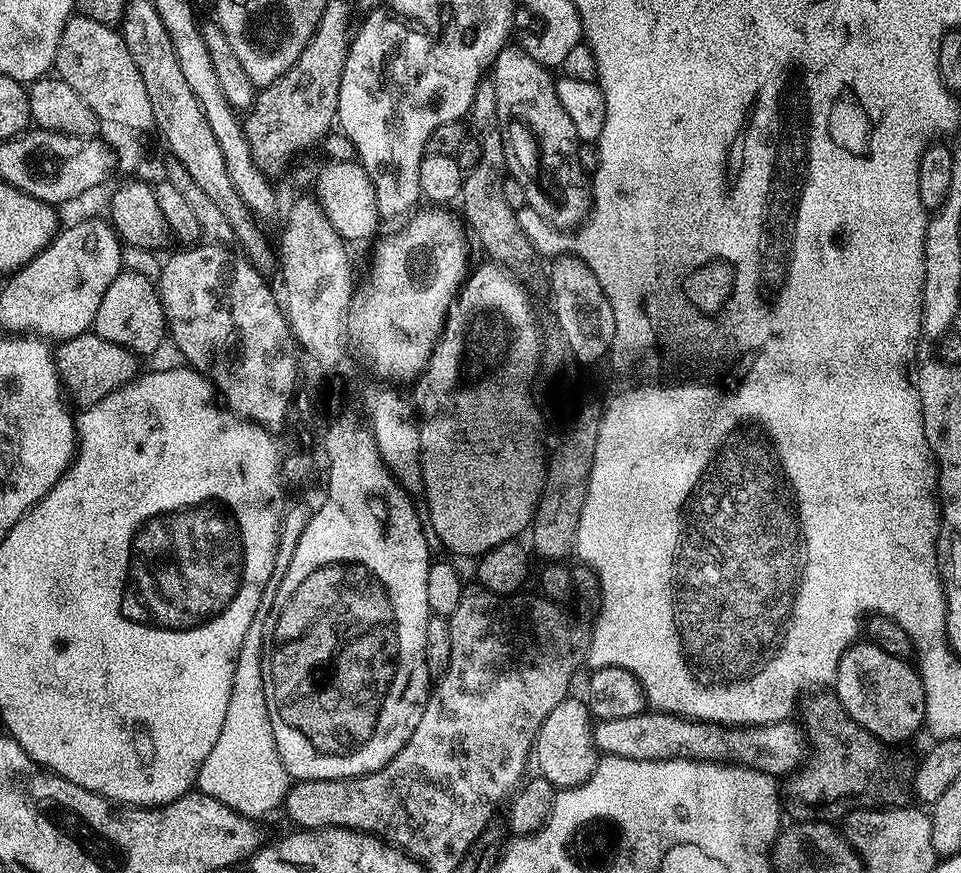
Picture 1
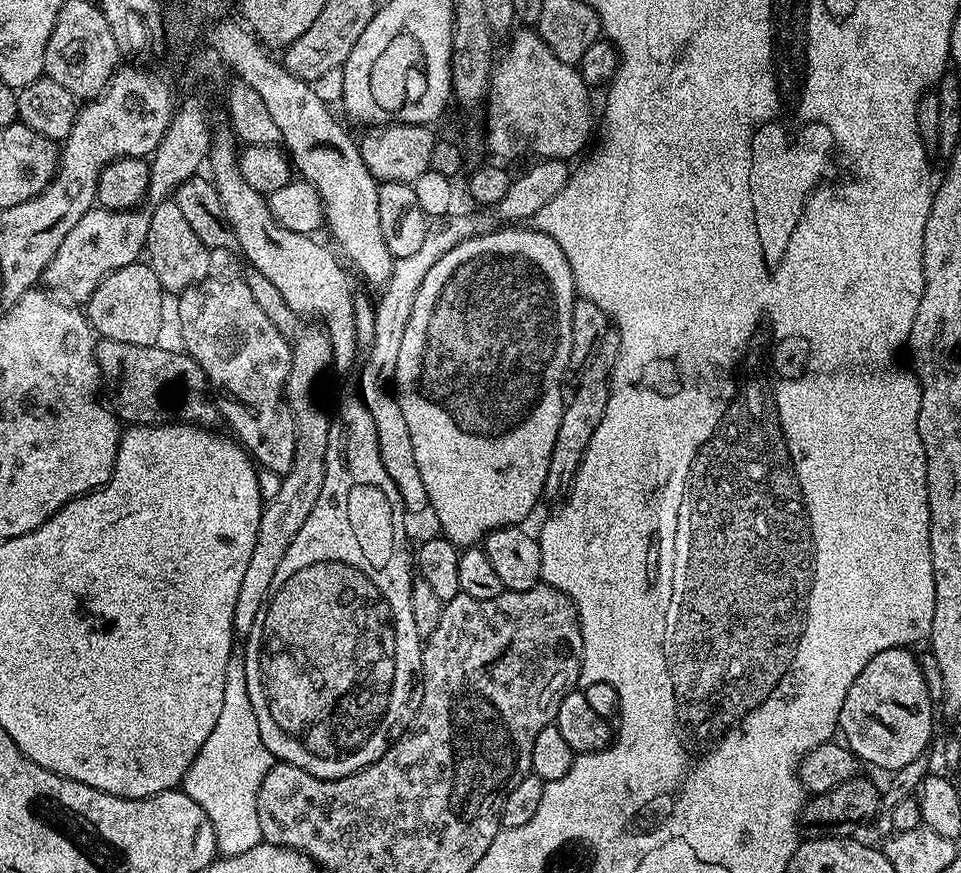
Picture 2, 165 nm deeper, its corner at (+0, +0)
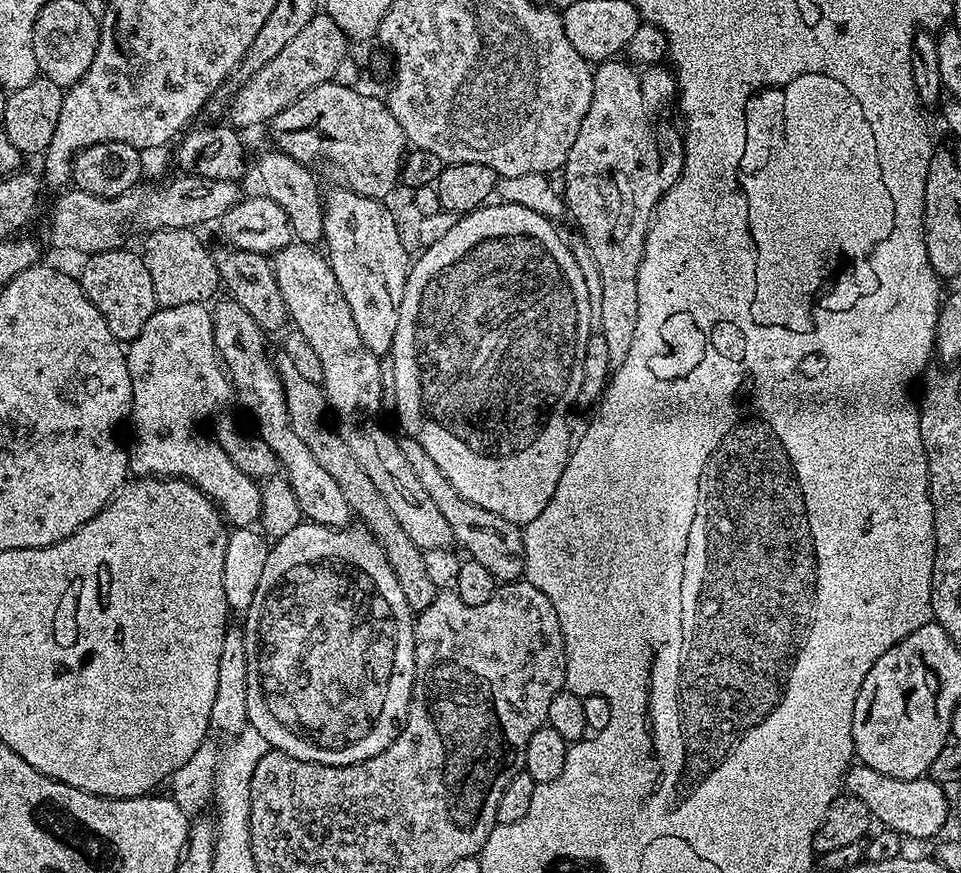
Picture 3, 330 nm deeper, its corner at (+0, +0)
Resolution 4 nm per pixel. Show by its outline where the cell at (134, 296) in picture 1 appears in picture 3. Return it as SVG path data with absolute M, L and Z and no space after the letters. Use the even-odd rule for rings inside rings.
M127 247L111 248L109 252L93 252L87 257L84 269L78 272L78 279L86 298L94 302L98 314L106 318L106 326L110 326L110 334L121 342L130 342L142 334L142 326L150 322L152 315L156 313L158 307L154 298L154 281L150 279L150 270L146 270L146 262L139 251L128 252Z

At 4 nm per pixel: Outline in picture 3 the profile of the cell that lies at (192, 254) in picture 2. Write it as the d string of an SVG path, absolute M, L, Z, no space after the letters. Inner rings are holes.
M163 228L157 232L149 232L143 237L142 255L146 262L146 270L150 270L150 279L154 281L154 298L159 307L207 305L208 299L216 291L221 291L222 285L216 259L212 257L209 245L206 246L200 241L200 234L199 231L190 228Z

